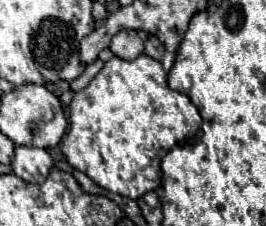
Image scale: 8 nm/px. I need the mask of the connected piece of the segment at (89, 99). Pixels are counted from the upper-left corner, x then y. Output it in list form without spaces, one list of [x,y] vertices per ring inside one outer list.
[[[140,55],[134,61],[124,61],[120,57],[112,57],[110,61],[106,61],[102,71],[90,81],[90,85],[74,95],[69,105],[68,120],[69,129],[60,143],[66,161],[74,169],[86,173],[102,189],[130,199],[140,199],[148,191],[154,191],[156,181],[148,181],[142,175],[142,169],[148,165],[158,167],[160,159],[170,147],[190,137],[190,133],[194,135],[202,125],[202,117],[190,97],[172,91],[166,83],[166,71],[162,69],[160,61],[148,55]]]

